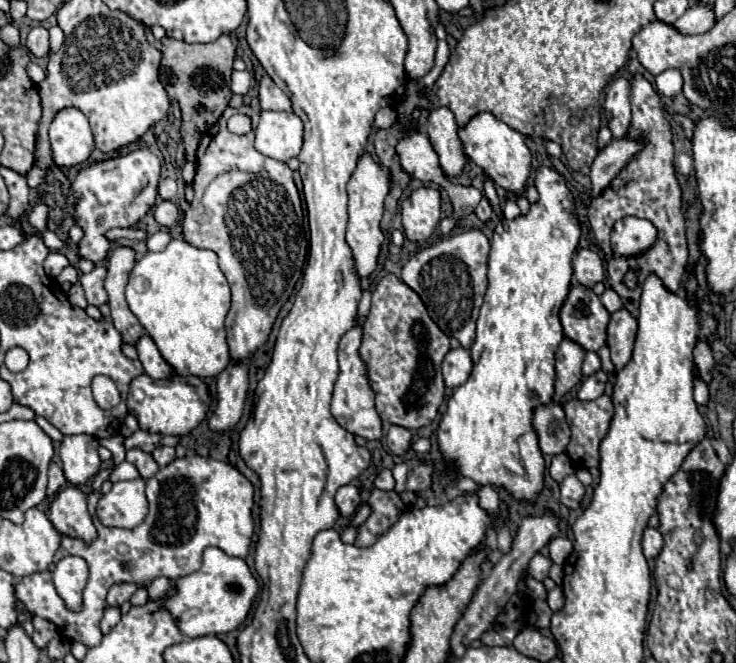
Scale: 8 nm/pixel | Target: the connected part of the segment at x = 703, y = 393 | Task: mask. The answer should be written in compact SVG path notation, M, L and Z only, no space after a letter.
M696 379L696 383L694 383L694 401L698 405L708 403L708 387L706 387L706 383L702 379Z

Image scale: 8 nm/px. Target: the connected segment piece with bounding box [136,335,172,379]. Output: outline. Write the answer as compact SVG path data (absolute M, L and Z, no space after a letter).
M142 335L136 343L138 349L138 357L144 365L144 371L154 377L154 379L168 379L172 377L172 367L164 361L164 357L160 355L156 343L152 341L150 335Z

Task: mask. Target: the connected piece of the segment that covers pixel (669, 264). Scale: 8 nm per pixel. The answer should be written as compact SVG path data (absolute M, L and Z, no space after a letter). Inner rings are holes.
M640 73L634 75L630 83L630 101L632 101L632 125L628 129L628 137L646 135L646 147L640 151L626 169L610 183L610 189L604 189L600 197L596 197L588 207L588 221L592 227L592 233L596 237L596 243L602 247L602 251L610 257L608 259L608 283L610 287L620 295L624 307L636 317L638 313L638 301L640 301L640 285L634 289L626 287L624 277L632 269L638 277L638 281L644 281L650 273L656 273L664 285L670 291L678 291L680 277L684 273L686 261L688 261L688 247L686 247L686 235L684 235L684 215L682 215L682 191L678 185L678 179L674 175L674 149L672 149L672 133L670 123L664 119L660 95L656 93L654 85ZM622 217L644 217L654 223L658 229L658 241L656 245L640 255L640 257L614 257L610 249L610 231L616 221Z

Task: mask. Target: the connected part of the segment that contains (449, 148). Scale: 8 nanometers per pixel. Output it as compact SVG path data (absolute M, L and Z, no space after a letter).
M448 107L432 109L426 125L430 143L440 157L440 167L446 175L458 175L466 163L462 145L458 141L458 125Z

